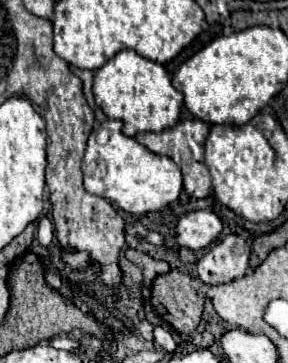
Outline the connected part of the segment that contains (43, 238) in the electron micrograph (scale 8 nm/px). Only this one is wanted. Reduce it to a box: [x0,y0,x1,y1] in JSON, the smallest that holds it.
[36,217,54,247]

